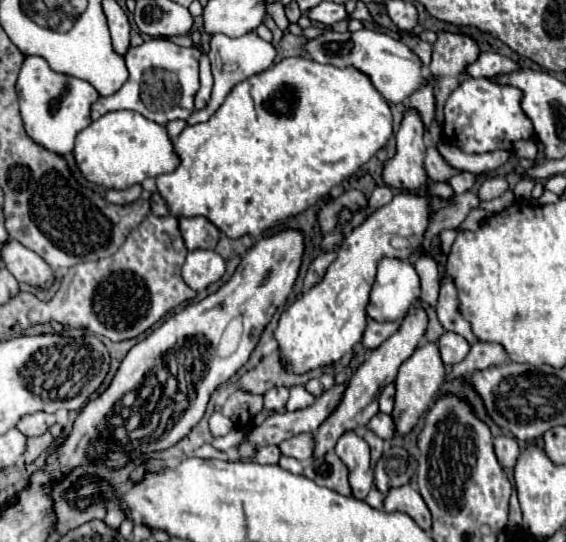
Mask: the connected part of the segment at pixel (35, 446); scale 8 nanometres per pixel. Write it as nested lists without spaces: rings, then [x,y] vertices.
[[[48,432],[42,434],[42,436],[38,436],[38,438],[28,438],[28,442],[26,442],[26,452],[24,452],[26,462],[34,462],[52,442],[54,442],[54,436],[50,436]]]

